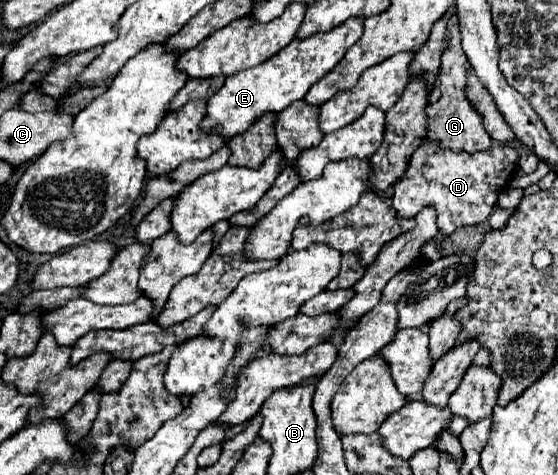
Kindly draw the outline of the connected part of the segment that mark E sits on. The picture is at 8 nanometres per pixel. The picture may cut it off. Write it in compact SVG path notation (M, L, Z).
M349 19L327 33L311 35L309 39L293 39L289 47L281 49L265 63L227 77L225 85L207 101L207 113L203 117L201 129L205 133L217 129L223 139L231 139L247 131L261 115L287 109L293 101L303 99L309 87L325 77L343 59L347 49L359 41L361 33L363 19Z

